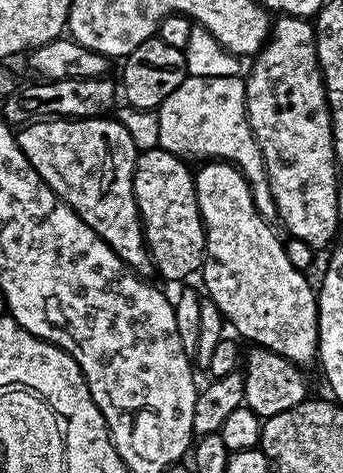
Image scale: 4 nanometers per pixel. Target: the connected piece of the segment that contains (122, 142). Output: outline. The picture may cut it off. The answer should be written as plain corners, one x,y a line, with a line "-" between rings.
106,115
33,121
16,130
17,146
21,148
31,167
35,167
37,174
49,184
51,191
69,204
75,215
79,215
79,219
83,219
83,223
87,223
87,227
95,231
95,235
107,242
111,251
119,255
128,269
138,275
149,275
145,273
154,272
153,258
149,255
149,246
145,244
145,226
141,224
141,212
133,194
133,172
139,146
133,142
128,127
112,121
113,119

